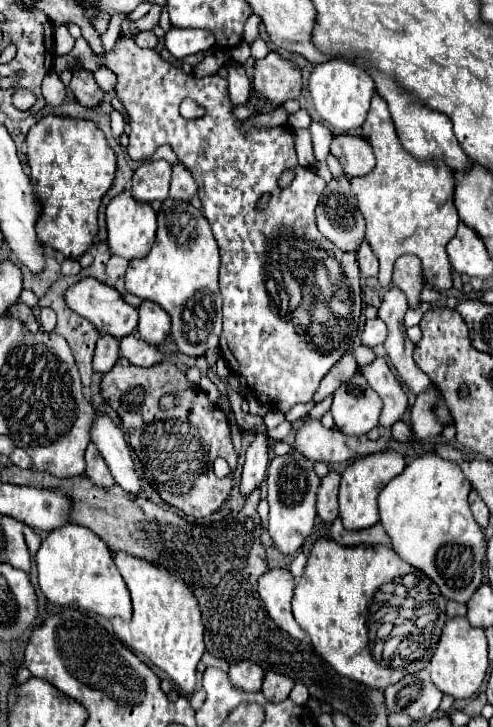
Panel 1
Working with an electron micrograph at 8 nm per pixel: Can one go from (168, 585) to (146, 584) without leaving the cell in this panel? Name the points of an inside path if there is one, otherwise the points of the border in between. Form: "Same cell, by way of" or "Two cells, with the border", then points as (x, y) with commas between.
Same cell, by way of (157, 585)

